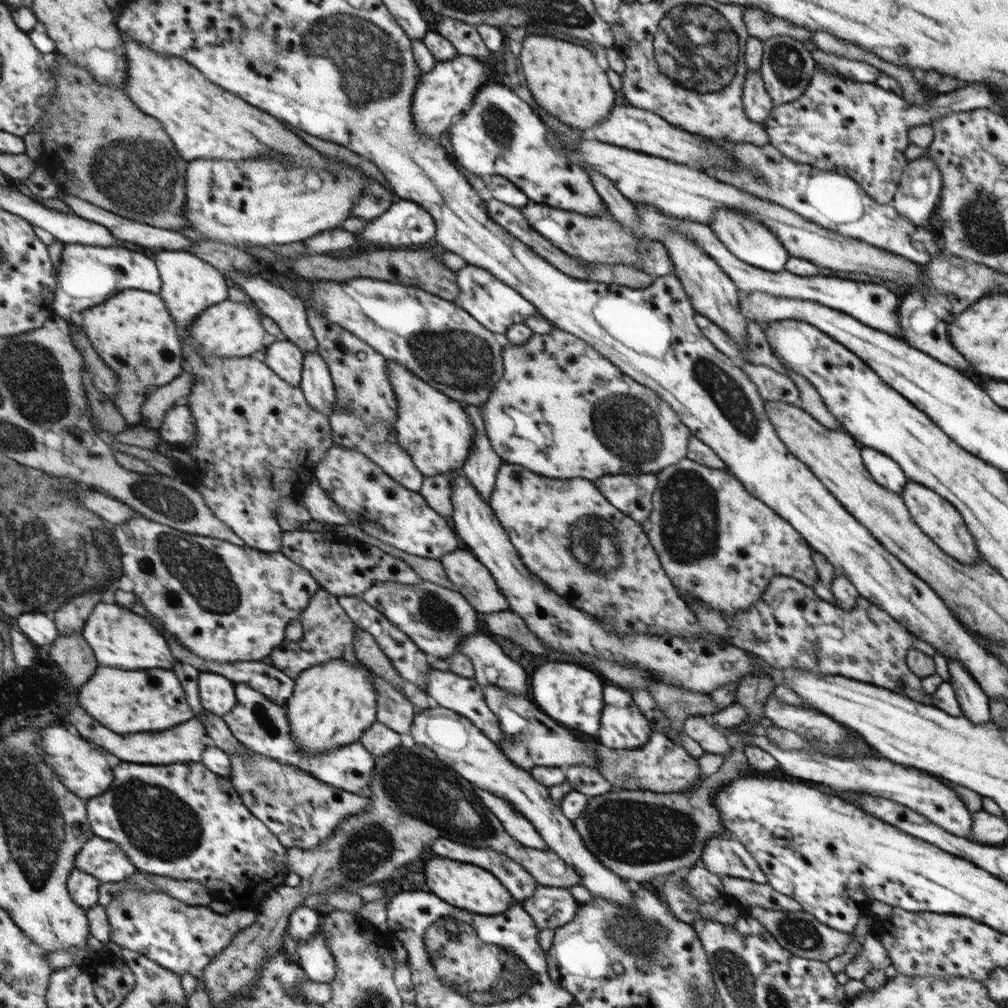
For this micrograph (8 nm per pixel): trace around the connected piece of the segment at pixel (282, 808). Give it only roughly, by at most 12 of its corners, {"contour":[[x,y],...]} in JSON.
{"contour":[[245,745],[249,810],[287,848],[319,848],[369,800]]}

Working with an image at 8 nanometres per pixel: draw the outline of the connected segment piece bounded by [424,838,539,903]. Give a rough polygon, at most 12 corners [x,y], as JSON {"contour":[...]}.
{"contour":[[436,838],[424,852],[490,871],[517,903],[539,885],[511,857],[491,847]]}

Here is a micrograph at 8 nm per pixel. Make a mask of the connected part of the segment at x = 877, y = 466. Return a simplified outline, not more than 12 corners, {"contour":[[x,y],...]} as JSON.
{"contour":[[867,447],[861,457],[875,482],[898,496],[907,480],[894,459]]}

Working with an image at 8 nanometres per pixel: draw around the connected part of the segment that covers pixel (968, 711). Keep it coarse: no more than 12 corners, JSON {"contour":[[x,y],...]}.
{"contour":[[945,660],[963,716],[990,720],[989,699],[957,660]]}

